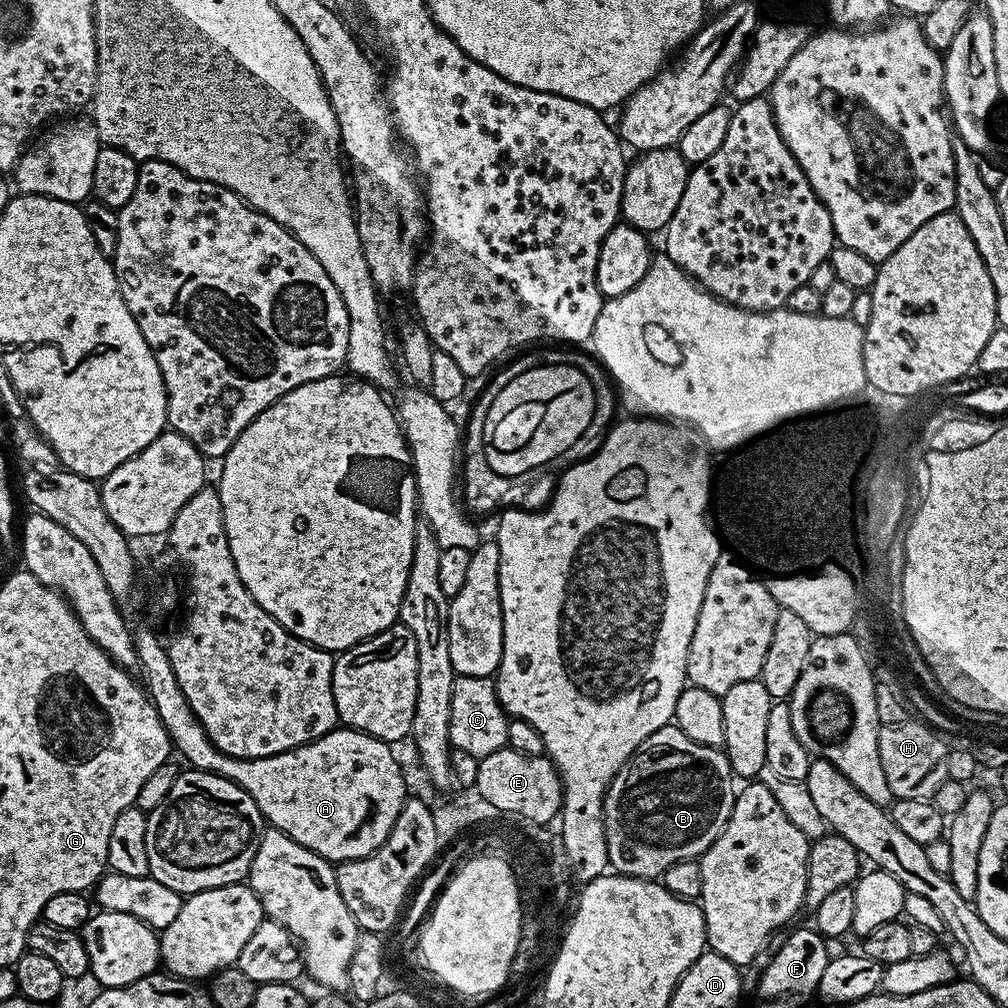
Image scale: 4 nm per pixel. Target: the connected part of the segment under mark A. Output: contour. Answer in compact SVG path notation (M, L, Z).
M148 628L142 629L141 632L137 631L134 639L138 673L140 672L141 676L139 679L142 681L147 699L152 701L162 726L168 731L171 747L175 751L177 748L192 763L189 765L193 769L213 772L242 786L242 790L246 790L246 794L254 798L258 810L271 827L285 832L291 840L306 846L326 861L361 860L373 856L383 846L406 802L404 776L400 773L400 764L396 761L395 754L392 753L393 745L365 732L357 732L354 728L337 726L317 740L311 740L309 744L291 748L282 754L253 760L227 756L213 744L208 732L201 726L200 719L194 714L190 702L186 702L182 686L178 686L178 678L174 678L174 666L168 657L165 643L161 643Z

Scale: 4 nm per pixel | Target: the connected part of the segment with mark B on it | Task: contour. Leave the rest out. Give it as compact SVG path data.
M675 723L660 728L616 772L616 777L604 793L604 833L608 843L608 862L613 873L637 876L643 880L663 877L674 862L695 860L703 856L724 833L738 792L734 787L732 767L727 752L702 746L694 738L686 738Z

